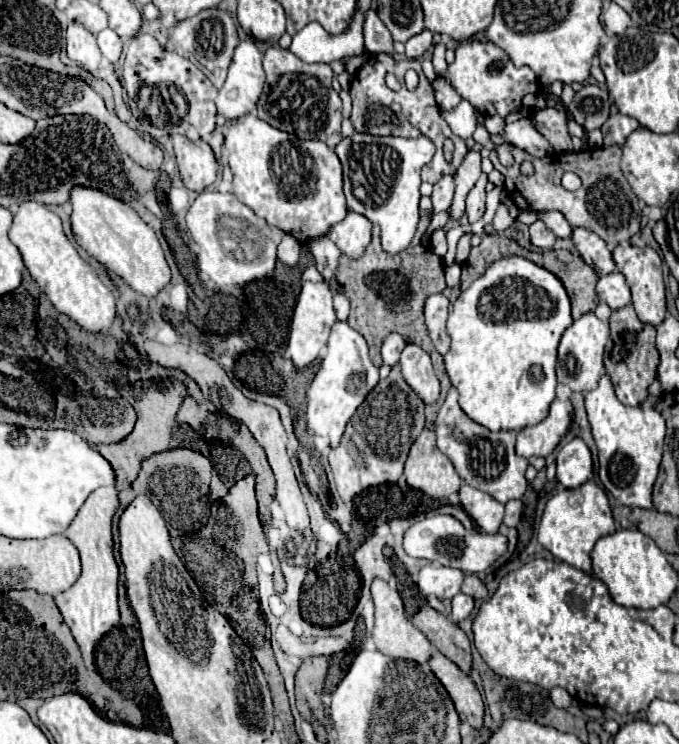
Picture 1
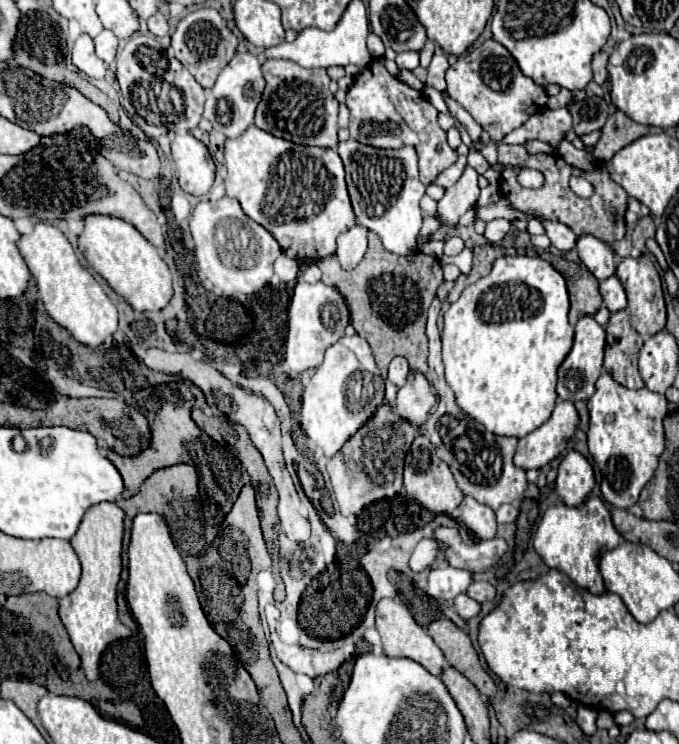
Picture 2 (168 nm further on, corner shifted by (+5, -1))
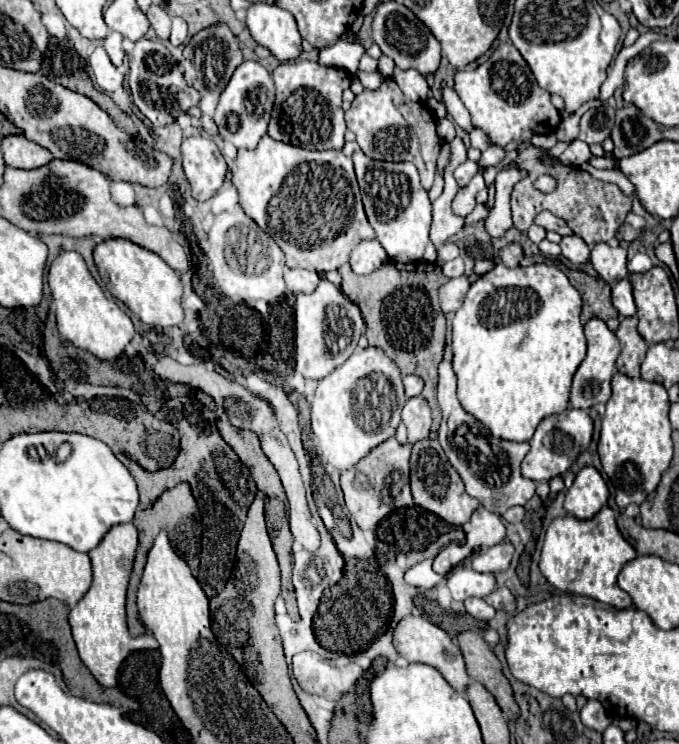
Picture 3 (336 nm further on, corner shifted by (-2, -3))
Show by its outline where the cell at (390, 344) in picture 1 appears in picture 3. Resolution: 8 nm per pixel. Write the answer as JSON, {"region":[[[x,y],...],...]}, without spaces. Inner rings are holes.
{"region":[[[408,374],[408,376],[402,376],[402,384],[406,388],[406,398],[412,398],[412,396],[420,396],[424,382],[418,376]]]}

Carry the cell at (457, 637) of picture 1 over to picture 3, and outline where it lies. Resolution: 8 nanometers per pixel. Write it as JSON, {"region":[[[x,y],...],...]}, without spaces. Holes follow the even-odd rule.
{"region":[[[468,630],[468,632],[460,632],[456,640],[464,654],[468,676],[484,684],[484,688],[496,698],[500,710],[506,714],[508,720],[516,720],[520,710],[512,698],[510,682],[504,678],[500,662],[494,656],[494,652],[488,648],[488,644],[484,642],[482,634]]]}

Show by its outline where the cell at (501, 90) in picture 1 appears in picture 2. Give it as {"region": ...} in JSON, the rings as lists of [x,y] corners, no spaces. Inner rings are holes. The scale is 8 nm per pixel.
{"region":[[[485,40],[481,48],[459,56],[457,62],[449,66],[445,78],[449,96],[461,104],[495,142],[527,122],[529,116],[541,112],[547,104],[543,86],[525,78],[509,50],[495,40]]]}

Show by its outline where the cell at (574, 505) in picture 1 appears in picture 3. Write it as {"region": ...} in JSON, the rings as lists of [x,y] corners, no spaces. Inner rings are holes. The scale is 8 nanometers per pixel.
{"region":[[[604,506],[588,520],[578,520],[572,514],[566,514],[548,526],[540,556],[540,572],[560,592],[574,592],[614,608],[628,608],[632,606],[632,598],[618,586],[616,576],[632,558],[636,558],[636,550],[620,534],[612,508]]]}

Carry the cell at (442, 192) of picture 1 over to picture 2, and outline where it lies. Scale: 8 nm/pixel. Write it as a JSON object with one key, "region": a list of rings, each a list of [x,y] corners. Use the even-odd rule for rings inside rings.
{"region":[[[459,156],[457,158],[457,162],[453,164],[453,166],[449,166],[447,170],[443,170],[439,176],[437,176],[437,184],[439,186],[443,186],[443,188],[449,188],[449,186],[453,186],[459,178],[461,178],[461,174],[463,174],[463,168],[467,166],[467,156]]]}

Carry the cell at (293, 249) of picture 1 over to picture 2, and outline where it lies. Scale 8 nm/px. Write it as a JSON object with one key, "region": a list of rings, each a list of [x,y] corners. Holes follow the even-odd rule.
{"region":[[[281,254],[275,262],[275,274],[283,280],[283,282],[293,282],[297,280],[297,272],[299,272],[299,264],[291,258],[287,258],[285,254]]]}

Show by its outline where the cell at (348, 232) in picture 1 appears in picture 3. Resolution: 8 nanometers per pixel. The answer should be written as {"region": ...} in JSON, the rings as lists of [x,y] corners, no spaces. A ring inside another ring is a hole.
{"region":[[[362,240],[350,252],[350,266],[356,274],[370,274],[386,262],[386,252],[378,240]]]}

